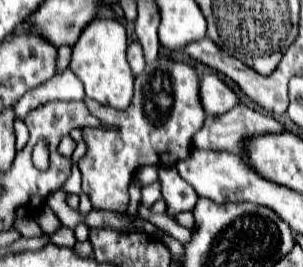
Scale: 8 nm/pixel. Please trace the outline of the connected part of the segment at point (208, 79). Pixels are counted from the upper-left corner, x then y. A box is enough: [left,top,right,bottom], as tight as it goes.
[200,74,238,116]

